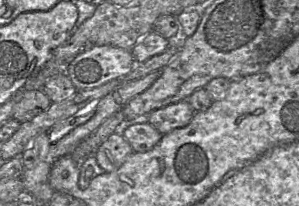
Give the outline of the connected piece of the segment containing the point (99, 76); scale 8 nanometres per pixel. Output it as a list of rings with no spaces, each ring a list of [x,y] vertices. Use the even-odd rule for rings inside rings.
[[[90,46],[75,55],[66,75],[78,90],[92,89],[128,75],[136,62],[132,52],[114,46]]]

